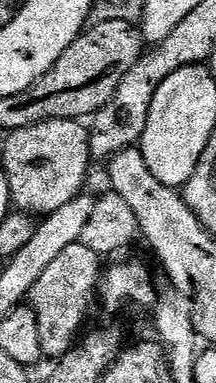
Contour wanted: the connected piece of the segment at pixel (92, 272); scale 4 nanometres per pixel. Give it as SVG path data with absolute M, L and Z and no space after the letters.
M79 242L61 251L59 256L49 263L48 270L40 274L40 282L36 282L28 300L36 314L36 322L40 322L43 357L61 358L67 356L71 348L75 347L79 339L78 331L85 326L86 319L94 308L94 300L96 304L100 296L100 285L104 279L102 264L103 257L99 256L96 250L88 250L88 246Z

